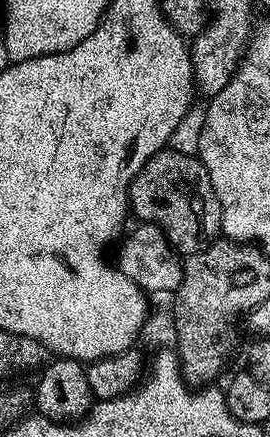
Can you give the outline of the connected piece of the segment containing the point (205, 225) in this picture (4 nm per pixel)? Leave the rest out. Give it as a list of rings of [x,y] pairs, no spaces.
[[[176,148],[159,151],[129,183],[129,208],[132,217],[141,222],[156,222],[167,240],[178,255],[188,256],[206,250],[211,243],[218,241],[221,234],[221,205],[215,196],[215,188],[211,188],[211,176],[207,176],[207,168],[201,163],[200,157],[184,154]]]

